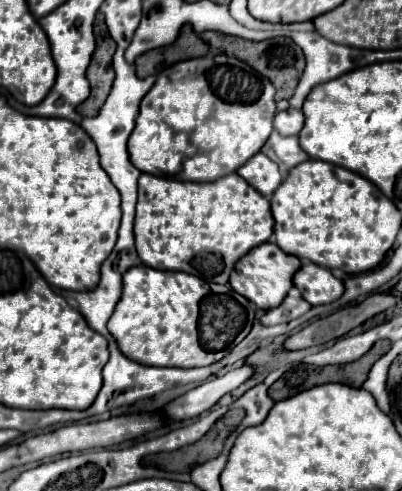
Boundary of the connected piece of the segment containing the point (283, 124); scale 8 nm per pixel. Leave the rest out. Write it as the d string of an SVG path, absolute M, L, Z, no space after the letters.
M288 108L286 112L276 112L274 128L282 136L296 136L304 126L304 114L296 108Z

